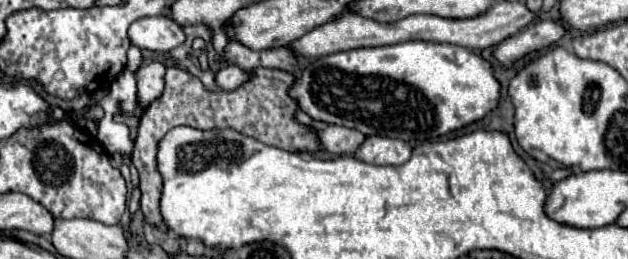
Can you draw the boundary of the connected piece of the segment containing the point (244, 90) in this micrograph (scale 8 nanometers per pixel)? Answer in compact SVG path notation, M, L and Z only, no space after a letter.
M167 68L165 74L165 90L163 94L147 106L147 110L141 114L139 122L139 134L133 146L133 166L139 172L141 180L141 210L143 216L151 224L163 224L159 214L159 198L161 198L161 176L157 172L157 142L175 126L187 124L201 130L211 128L235 128L237 132L257 138L263 144L277 146L289 152L311 152L317 148L317 136L303 124L297 124L293 120L293 114L299 110L297 102L287 94L289 86L295 82L295 78L283 70L271 70L271 68L255 68L251 72L251 80L239 86L237 90L207 90L199 78L193 74L181 70L181 68Z

